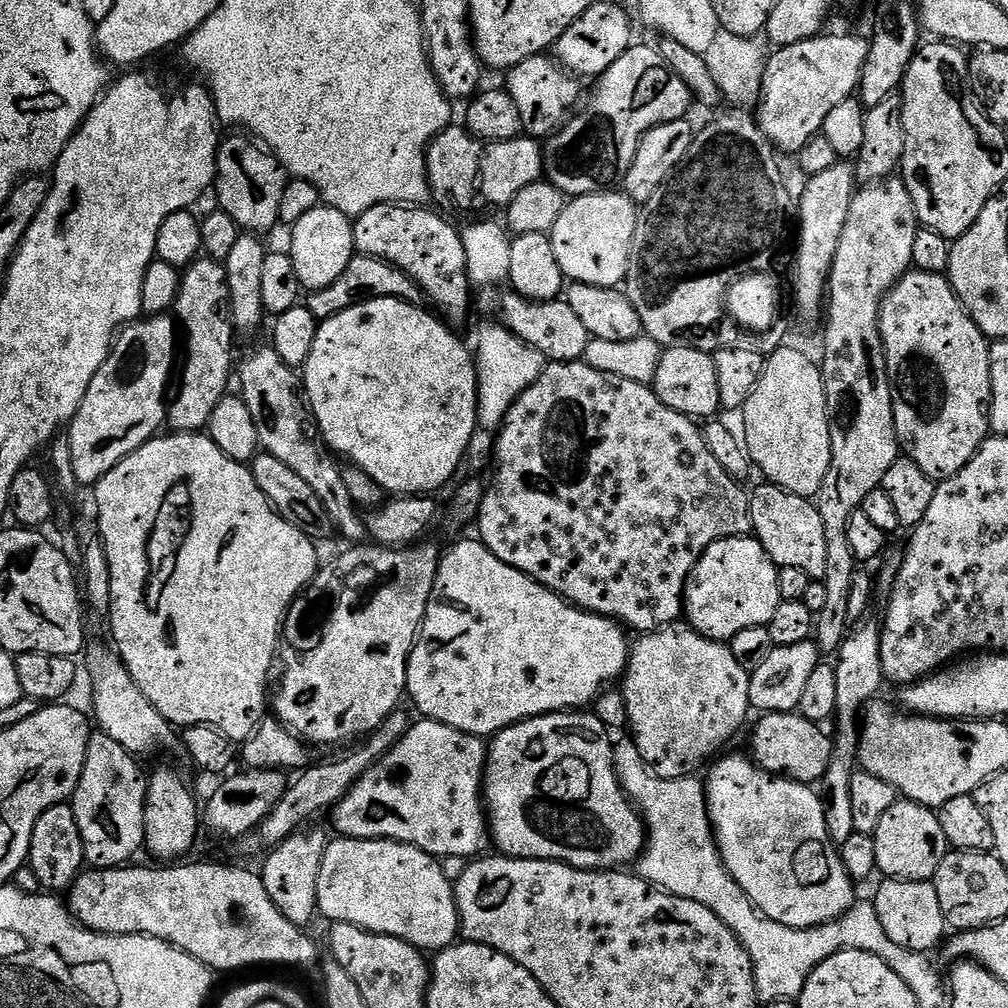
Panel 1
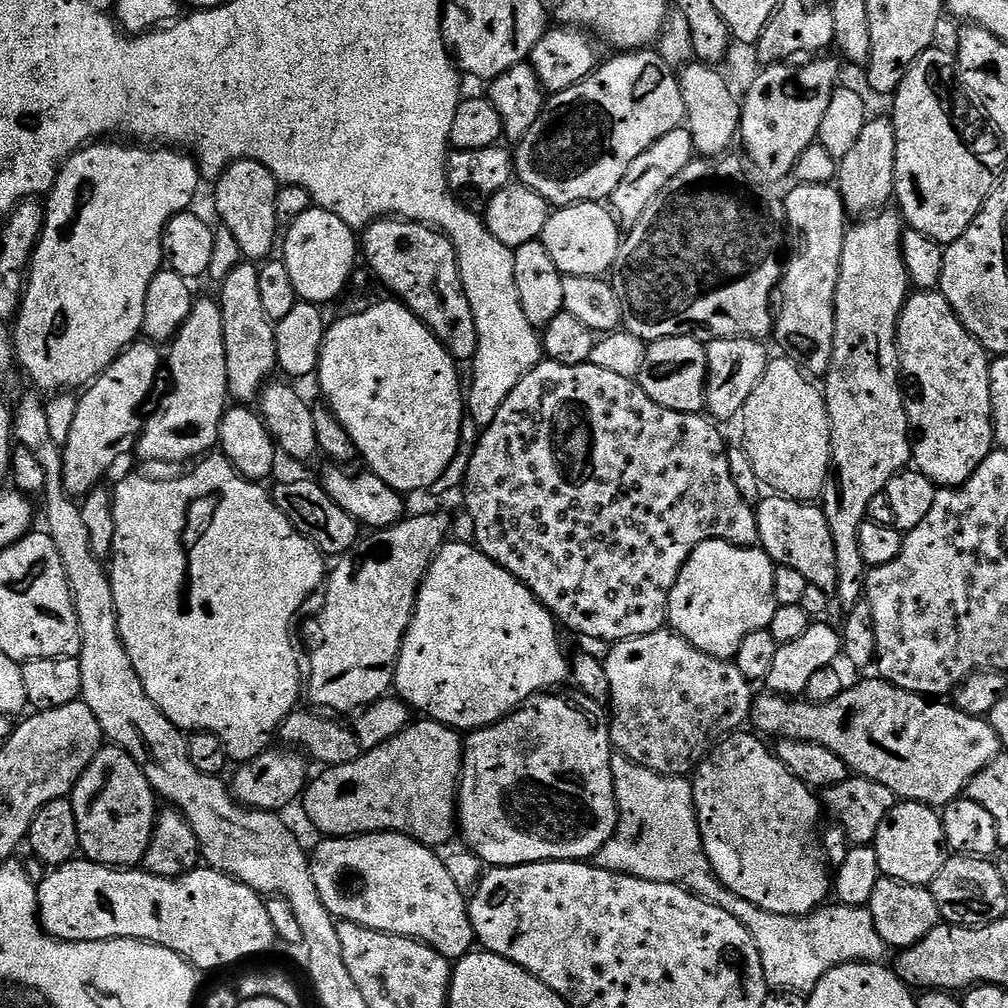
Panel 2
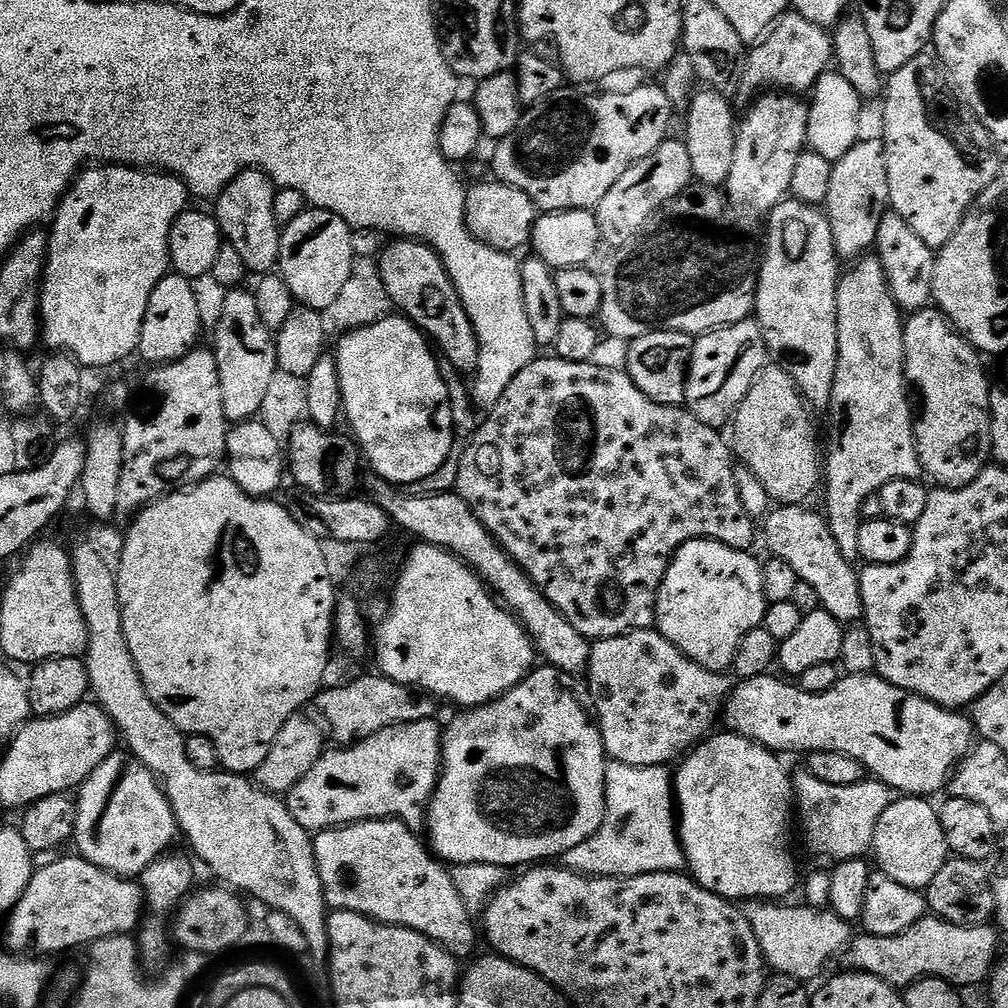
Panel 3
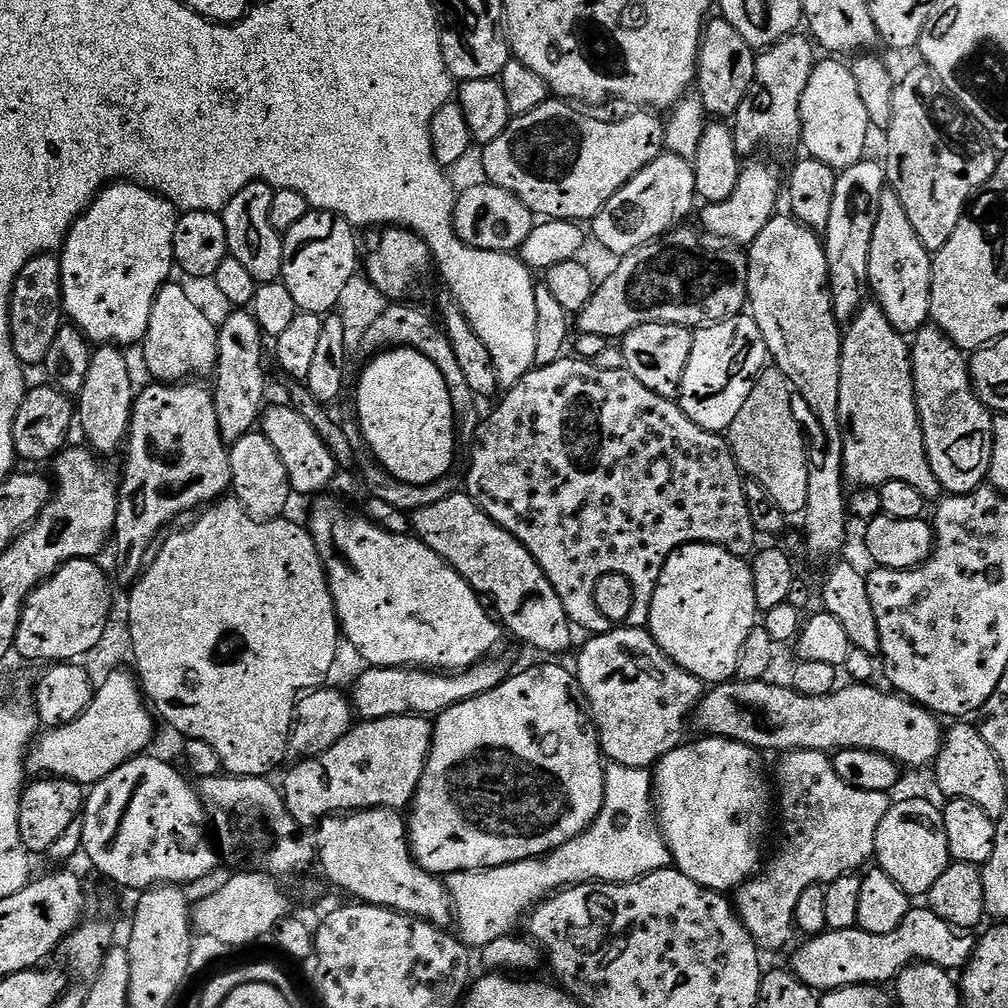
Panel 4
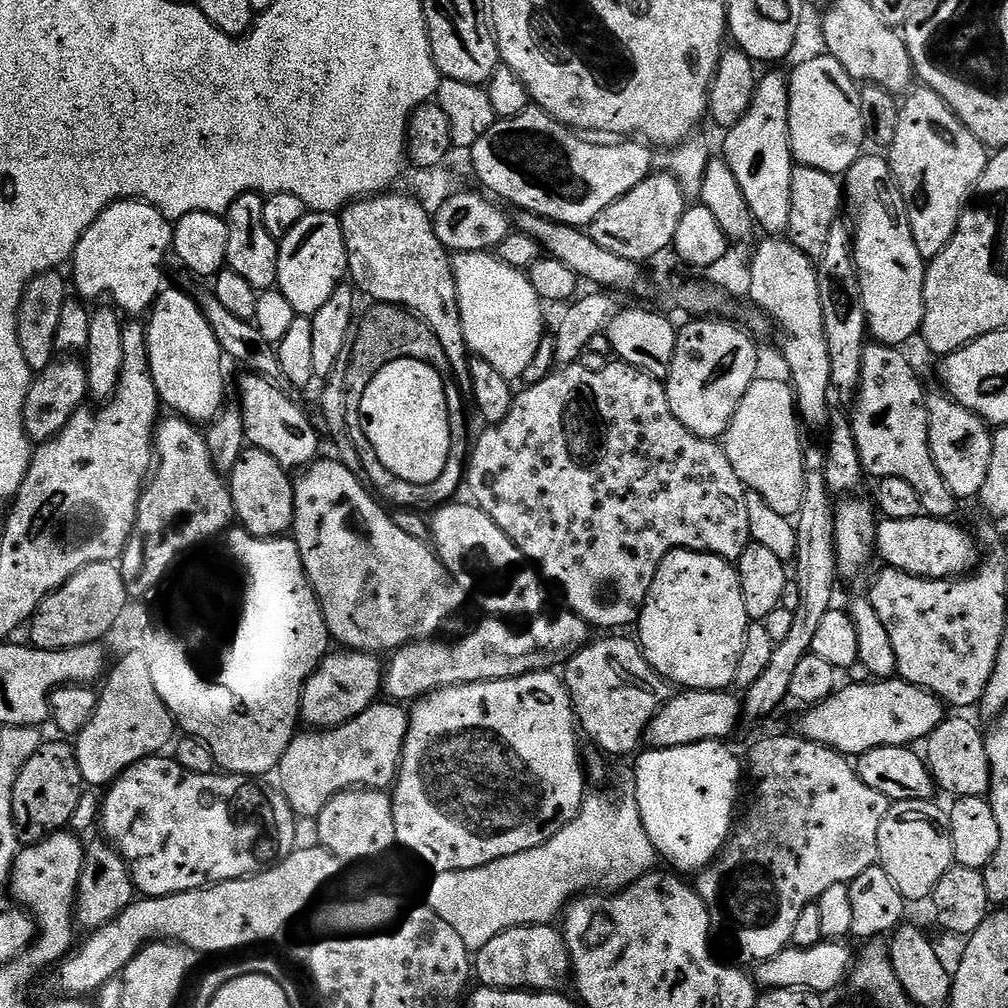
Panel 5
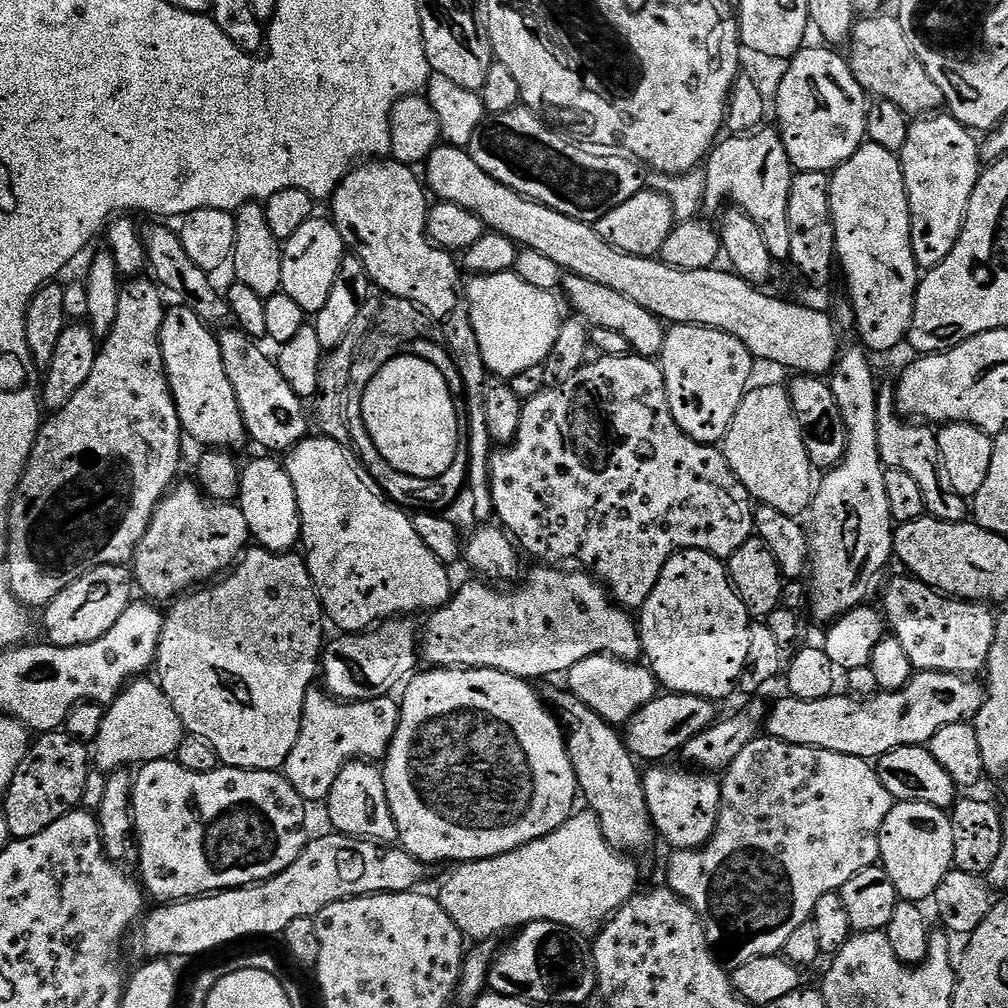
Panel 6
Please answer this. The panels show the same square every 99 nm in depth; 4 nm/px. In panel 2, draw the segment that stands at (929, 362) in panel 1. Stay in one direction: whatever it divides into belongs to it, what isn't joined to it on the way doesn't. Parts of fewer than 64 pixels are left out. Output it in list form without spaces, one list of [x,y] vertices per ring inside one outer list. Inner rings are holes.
[[[924,290],[919,293],[920,304],[916,298],[909,299],[900,311],[900,320],[896,324],[896,349],[900,359],[900,378],[902,381],[902,391],[904,393],[904,409],[908,415],[908,426],[911,432],[912,441],[912,464],[915,471],[926,474],[926,478],[933,480],[937,486],[946,488],[958,488],[964,484],[978,470],[981,462],[994,450],[992,439],[992,403],[990,402],[990,354],[980,341],[975,340],[971,334],[964,329],[960,317],[950,306],[950,302],[939,290]]]

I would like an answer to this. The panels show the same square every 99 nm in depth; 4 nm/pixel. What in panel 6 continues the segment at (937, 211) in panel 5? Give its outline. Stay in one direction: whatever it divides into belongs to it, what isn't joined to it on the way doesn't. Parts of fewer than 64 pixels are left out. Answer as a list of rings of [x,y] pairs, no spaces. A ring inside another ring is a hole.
[[[929,114],[909,123],[906,146],[902,146],[898,155],[908,191],[916,267],[927,270],[946,262],[946,254],[954,250],[962,234],[974,186],[980,181],[980,144],[950,114]]]

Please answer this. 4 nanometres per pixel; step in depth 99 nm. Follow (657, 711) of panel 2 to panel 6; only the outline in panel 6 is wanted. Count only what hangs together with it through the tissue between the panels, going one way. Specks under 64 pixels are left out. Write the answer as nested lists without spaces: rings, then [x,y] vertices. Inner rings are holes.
[[[616,656],[582,658],[582,662],[574,662],[574,666],[566,673],[566,680],[568,680],[566,683],[568,691],[576,695],[579,701],[586,702],[586,706],[590,706],[590,710],[594,710],[594,714],[598,714],[598,718],[602,718],[613,726],[627,725],[635,712],[642,710],[642,706],[646,706],[658,695],[658,685],[651,668],[640,662],[620,660]]]

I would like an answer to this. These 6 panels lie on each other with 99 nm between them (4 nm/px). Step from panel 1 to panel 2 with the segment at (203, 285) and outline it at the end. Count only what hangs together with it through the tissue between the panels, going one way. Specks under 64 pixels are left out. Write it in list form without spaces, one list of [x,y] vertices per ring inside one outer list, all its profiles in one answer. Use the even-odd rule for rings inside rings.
[[[197,299],[170,347],[166,352],[169,392],[161,398],[152,417],[143,421],[138,452],[148,460],[195,461],[219,445],[220,423],[230,404],[219,303],[215,299]]]

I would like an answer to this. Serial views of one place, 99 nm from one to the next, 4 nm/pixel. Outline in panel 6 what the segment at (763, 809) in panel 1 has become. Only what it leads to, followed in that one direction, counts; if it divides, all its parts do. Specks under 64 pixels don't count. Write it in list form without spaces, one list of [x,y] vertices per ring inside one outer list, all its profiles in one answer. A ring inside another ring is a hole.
[[[652,766],[643,773],[644,789],[646,790],[646,802],[650,810],[652,824],[656,827],[659,839],[664,840],[676,850],[691,850],[703,848],[716,829],[716,819],[720,813],[720,785],[711,775],[702,774],[697,776],[693,771],[671,772],[668,766]]]

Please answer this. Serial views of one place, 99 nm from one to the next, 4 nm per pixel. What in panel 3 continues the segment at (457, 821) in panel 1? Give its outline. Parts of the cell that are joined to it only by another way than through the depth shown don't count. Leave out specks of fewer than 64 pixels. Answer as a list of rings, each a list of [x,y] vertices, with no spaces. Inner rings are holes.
[[[430,719],[390,726],[386,730],[378,730],[378,734],[370,734],[370,738],[360,740],[356,744],[333,747],[333,752],[332,749],[325,751],[324,755],[318,758],[318,762],[314,762],[310,774],[306,774],[306,778],[302,778],[302,782],[298,782],[298,786],[294,786],[286,794],[286,803],[290,814],[294,814],[294,822],[298,822],[298,826],[302,826],[309,834],[325,832],[327,828],[338,828],[342,824],[357,824],[363,820],[401,820],[407,828],[423,829],[428,818],[428,803],[431,802],[432,795],[436,792],[436,786],[440,783],[440,770],[444,762],[442,728],[441,725],[438,726],[436,723],[435,719]]]

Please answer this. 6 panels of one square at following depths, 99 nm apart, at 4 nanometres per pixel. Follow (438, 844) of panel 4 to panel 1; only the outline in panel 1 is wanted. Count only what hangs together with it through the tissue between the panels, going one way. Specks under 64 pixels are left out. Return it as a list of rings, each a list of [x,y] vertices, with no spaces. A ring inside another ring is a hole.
[[[588,710],[570,712],[551,712],[545,716],[531,716],[504,728],[491,737],[486,748],[486,763],[482,781],[482,800],[486,805],[486,824],[490,829],[490,840],[497,844],[499,851],[505,856],[518,860],[561,860],[575,868],[591,868],[593,870],[620,870],[631,865],[644,850],[646,829],[644,821],[631,800],[624,794],[620,779],[616,776],[616,766],[612,762],[613,737],[608,737],[610,730],[600,719]]]

